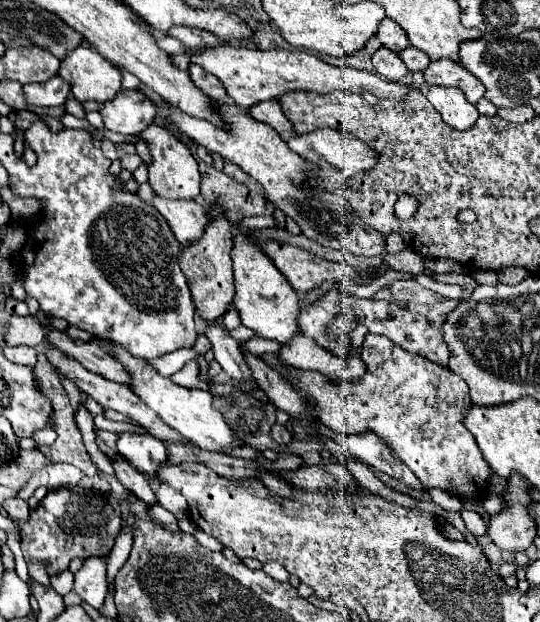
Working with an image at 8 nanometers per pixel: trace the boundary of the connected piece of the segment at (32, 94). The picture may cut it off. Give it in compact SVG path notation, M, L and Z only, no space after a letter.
M53 76L49 82L25 84L23 94L25 94L25 100L31 108L61 106L67 100L69 84L61 76Z

